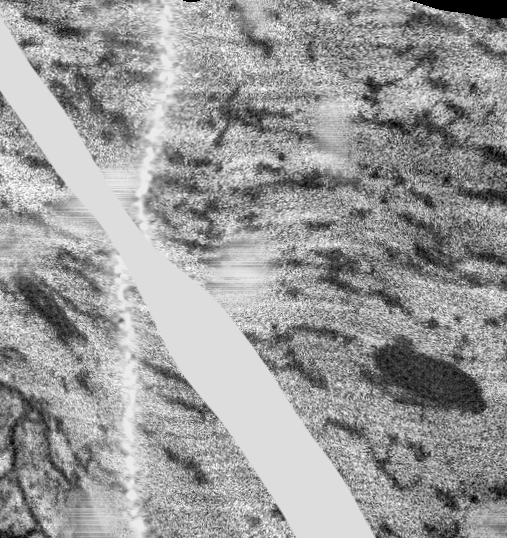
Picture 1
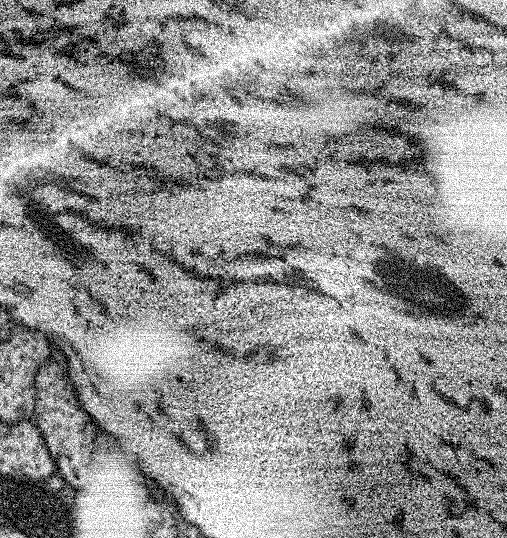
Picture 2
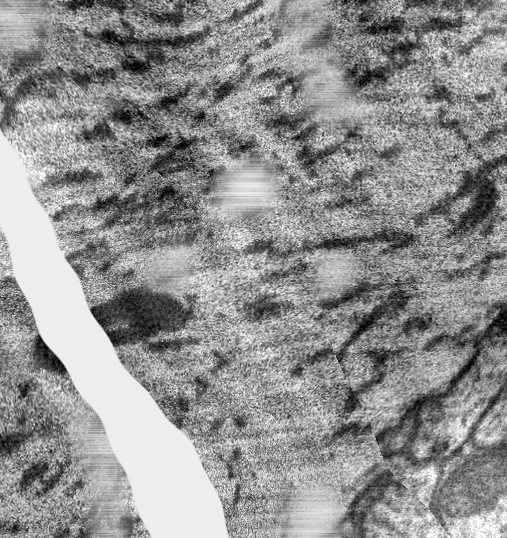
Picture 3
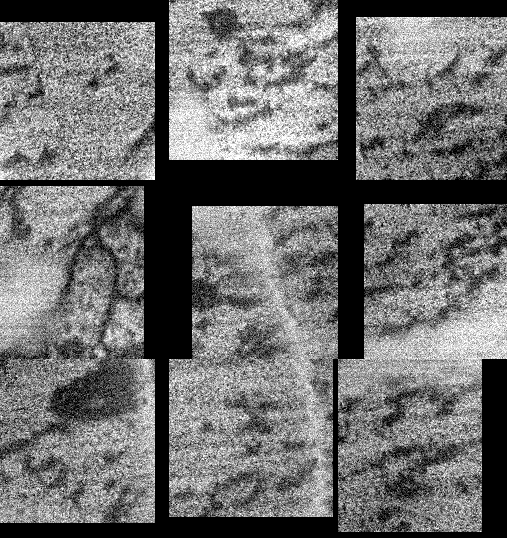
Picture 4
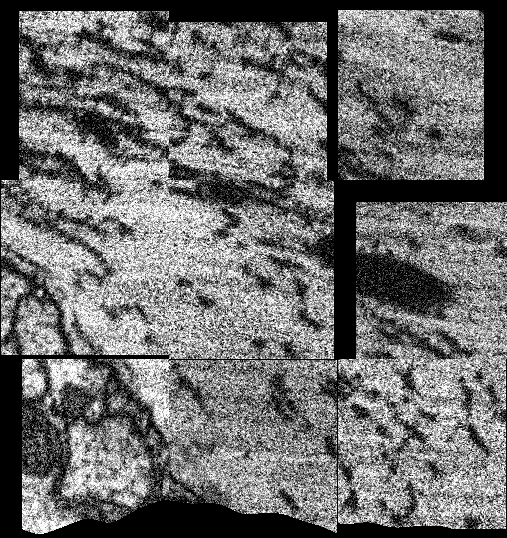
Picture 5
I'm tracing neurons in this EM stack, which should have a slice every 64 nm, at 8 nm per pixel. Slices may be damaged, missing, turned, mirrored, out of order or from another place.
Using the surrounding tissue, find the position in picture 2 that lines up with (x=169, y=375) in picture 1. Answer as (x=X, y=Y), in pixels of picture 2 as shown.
(x=218, y=254)

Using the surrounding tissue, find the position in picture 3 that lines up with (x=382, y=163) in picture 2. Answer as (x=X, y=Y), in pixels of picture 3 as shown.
(x=149, y=203)

